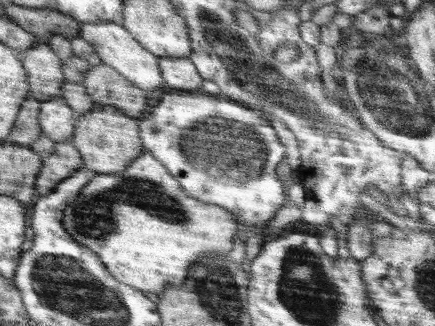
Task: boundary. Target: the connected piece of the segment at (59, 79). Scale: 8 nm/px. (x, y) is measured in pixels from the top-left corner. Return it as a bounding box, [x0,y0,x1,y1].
[19,42,66,101]

